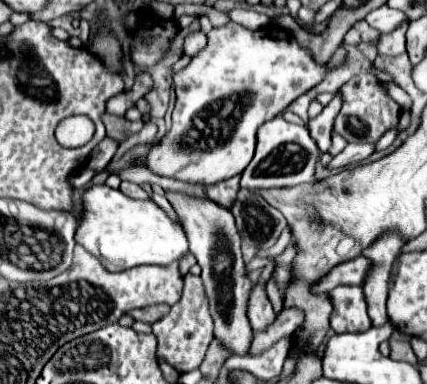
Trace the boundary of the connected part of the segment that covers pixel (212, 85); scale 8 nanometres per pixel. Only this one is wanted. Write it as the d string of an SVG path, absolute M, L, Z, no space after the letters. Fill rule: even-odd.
M229 21L225 27L211 29L207 37L209 43L205 51L195 55L183 71L173 75L177 95L173 109L173 127L163 137L163 141L149 151L147 157L147 167L153 173L203 185L211 185L241 173L253 159L257 129L265 121L285 111L289 103L293 103L299 95L315 87L323 79L327 67L317 65L311 55L301 49L295 39L285 33L285 29L277 25L267 25L251 31Z

